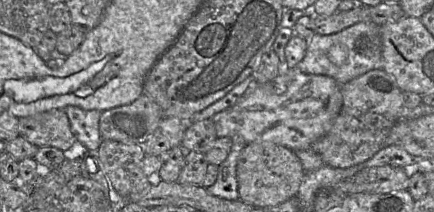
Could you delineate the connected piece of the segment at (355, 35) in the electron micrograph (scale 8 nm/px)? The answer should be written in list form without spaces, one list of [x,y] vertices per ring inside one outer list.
[[[370,21],[358,22],[331,35],[314,34],[306,40],[305,56],[296,65],[302,73],[325,75],[345,84],[370,70],[382,68],[380,26]]]

